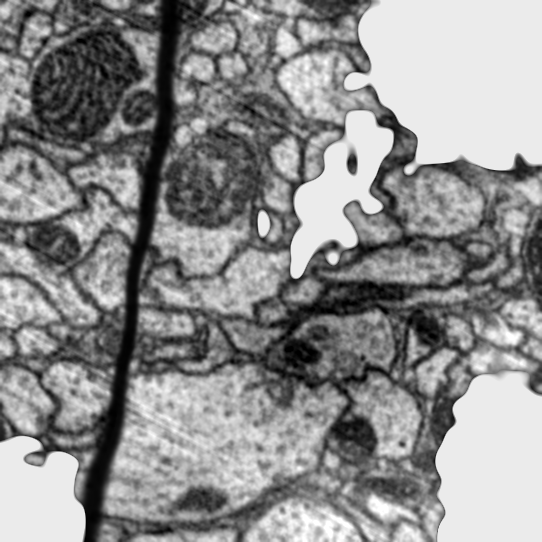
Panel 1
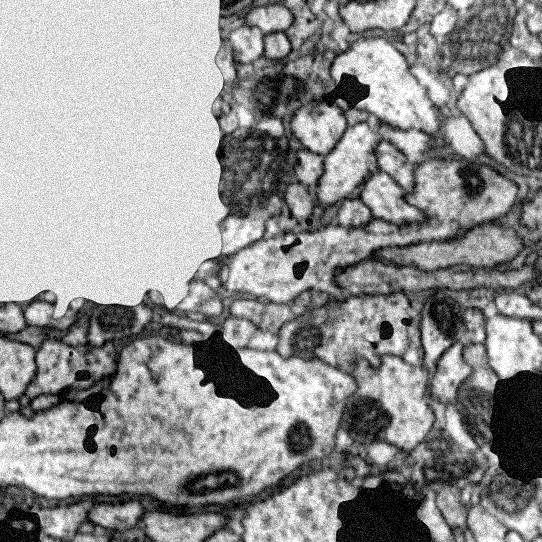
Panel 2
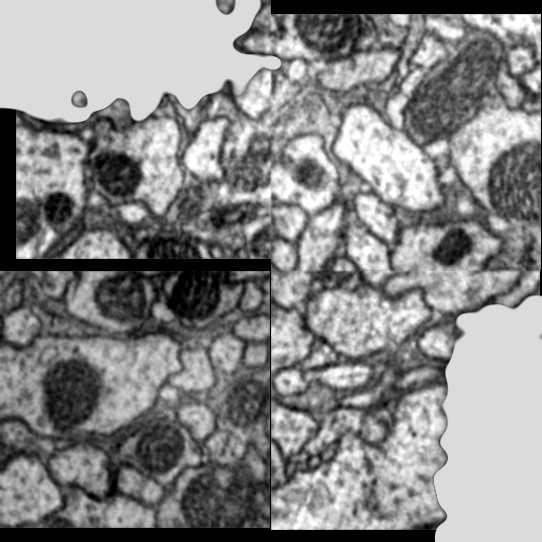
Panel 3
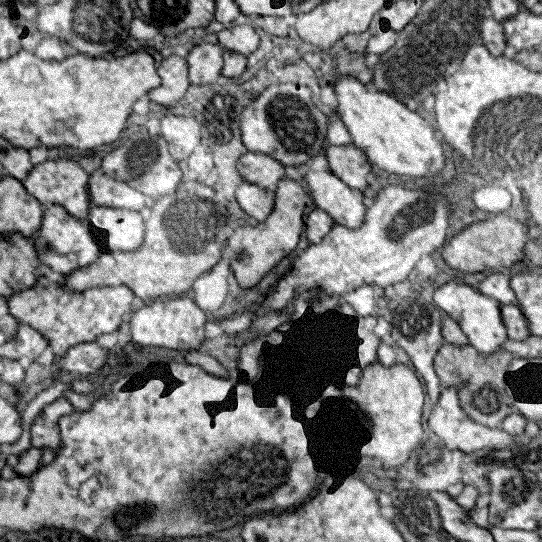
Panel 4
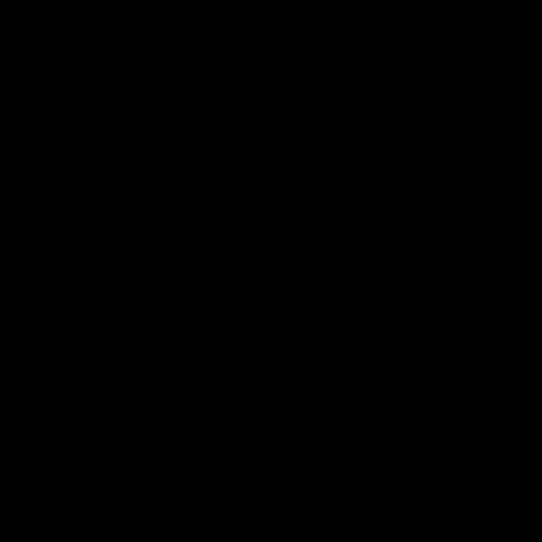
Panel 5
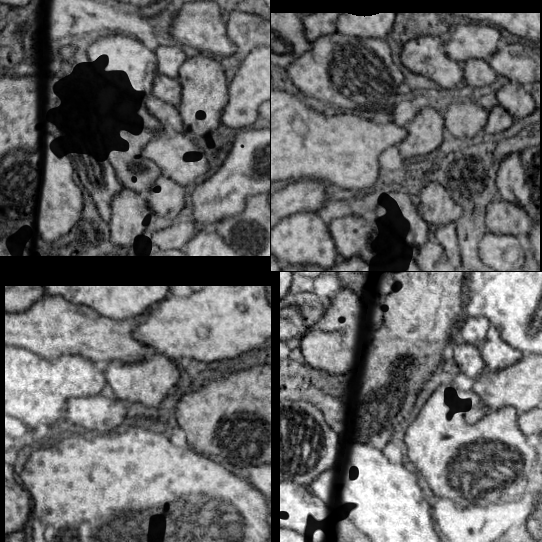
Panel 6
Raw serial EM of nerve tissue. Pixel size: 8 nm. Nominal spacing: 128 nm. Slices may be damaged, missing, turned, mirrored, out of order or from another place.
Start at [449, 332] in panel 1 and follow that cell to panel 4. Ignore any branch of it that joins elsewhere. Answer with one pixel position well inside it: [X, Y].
[452, 333]

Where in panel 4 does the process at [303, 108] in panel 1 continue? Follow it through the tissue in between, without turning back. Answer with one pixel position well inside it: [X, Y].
[398, 141]

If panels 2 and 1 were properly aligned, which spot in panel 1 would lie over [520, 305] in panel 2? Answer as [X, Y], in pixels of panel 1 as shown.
[497, 320]

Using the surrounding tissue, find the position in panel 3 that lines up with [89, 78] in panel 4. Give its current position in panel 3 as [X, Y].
[110, 364]

